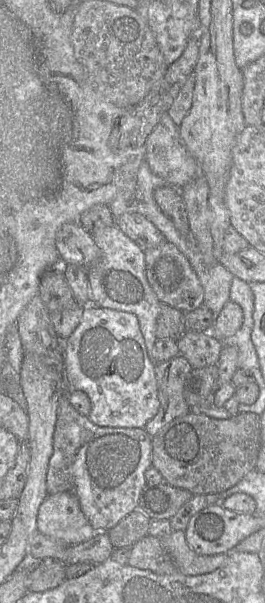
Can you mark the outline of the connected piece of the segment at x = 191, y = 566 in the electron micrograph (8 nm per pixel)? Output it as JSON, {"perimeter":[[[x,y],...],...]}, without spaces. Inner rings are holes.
{"perimeter":[[[184,530],[172,531],[171,534],[160,539],[177,570],[184,575],[201,575],[213,572],[228,559],[226,553],[216,555],[196,553],[187,544]]]}

